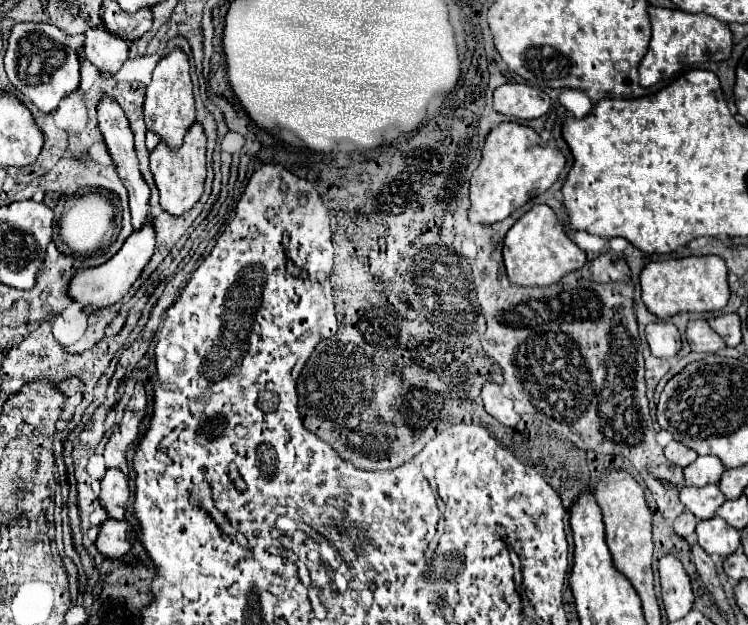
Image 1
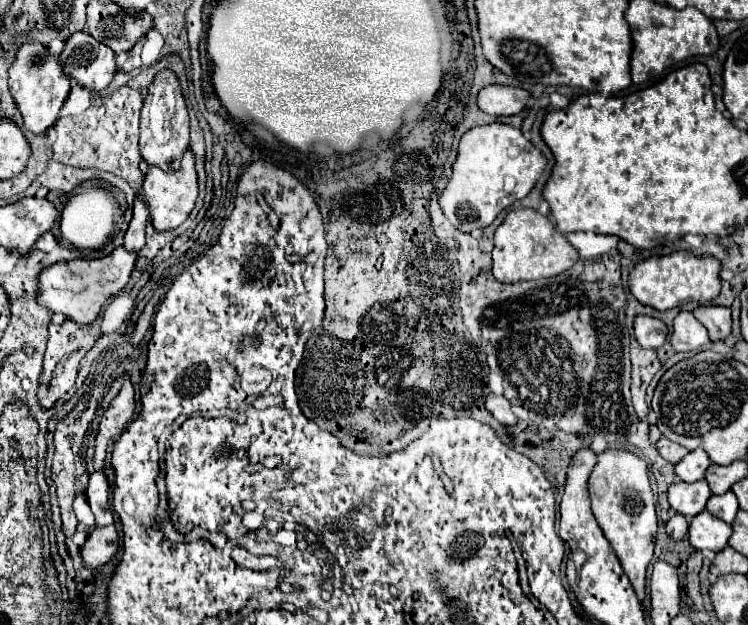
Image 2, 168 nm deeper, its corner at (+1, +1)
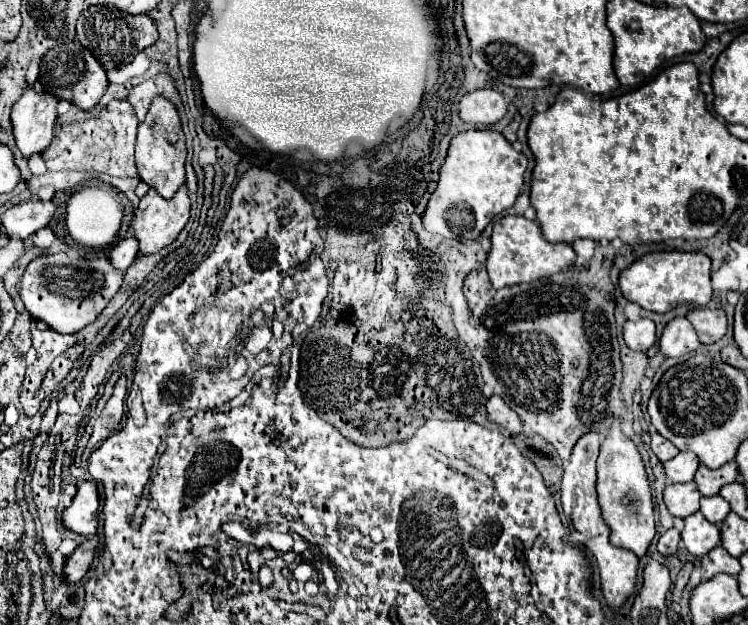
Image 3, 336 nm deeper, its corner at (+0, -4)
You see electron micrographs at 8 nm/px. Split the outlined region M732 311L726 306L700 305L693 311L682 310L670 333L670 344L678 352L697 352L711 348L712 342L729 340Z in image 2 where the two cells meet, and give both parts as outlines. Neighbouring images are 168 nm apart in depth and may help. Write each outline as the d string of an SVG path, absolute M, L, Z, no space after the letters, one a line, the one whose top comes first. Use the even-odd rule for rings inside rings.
M700 305L693 310L697 321L709 331L712 342L729 340L732 330L732 311L726 306Z
M682 310L676 318L670 333L670 344L678 352L697 352L711 348L709 331L697 321L693 311Z

